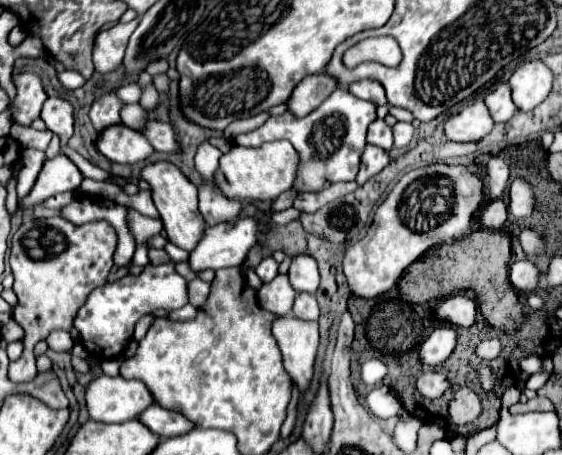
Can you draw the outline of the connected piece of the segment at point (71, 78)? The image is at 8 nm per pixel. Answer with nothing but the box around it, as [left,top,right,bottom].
[59,71,87,89]

